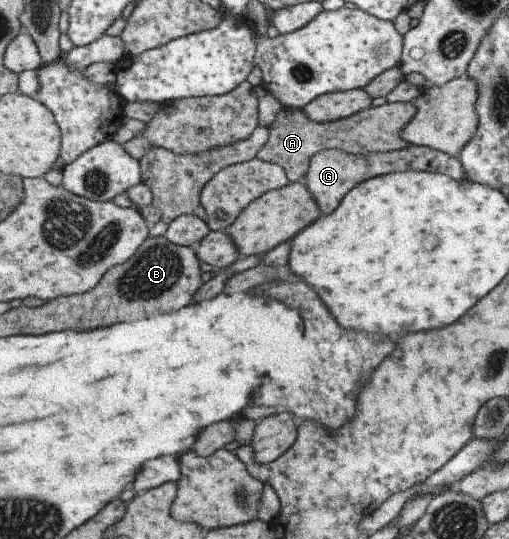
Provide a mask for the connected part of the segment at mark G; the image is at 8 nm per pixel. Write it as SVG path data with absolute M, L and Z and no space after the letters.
M411 146L383 153L369 153L367 155L347 154L335 149L325 149L311 156L307 173L301 180L307 192L311 194L311 200L319 208L319 217L331 214L343 196L357 184L365 180L403 171L431 172L446 175L452 180L464 180L461 164L456 157L451 157L443 152L423 146Z

